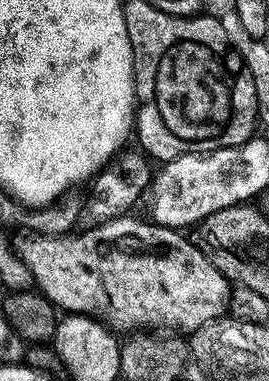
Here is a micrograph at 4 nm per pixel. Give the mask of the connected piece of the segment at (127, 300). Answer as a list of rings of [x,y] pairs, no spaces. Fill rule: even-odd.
[[[130,214],[118,216],[115,220],[69,236],[34,236],[27,239],[30,241],[26,249],[21,249],[20,255],[34,275],[37,291],[49,298],[63,313],[93,313],[114,330],[158,330],[163,324],[166,328],[179,328],[186,334],[193,334],[197,328],[219,319],[227,311],[230,302],[231,281],[220,270],[216,270],[214,263],[193,239],[185,240],[181,231],[163,228],[153,222],[145,224],[132,217]],[[133,239],[150,245],[147,248],[142,244],[134,245]]]

